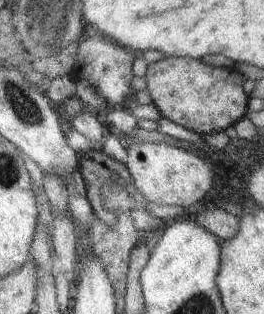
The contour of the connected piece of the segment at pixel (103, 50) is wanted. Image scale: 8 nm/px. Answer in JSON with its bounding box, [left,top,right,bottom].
[70,25,137,105]

